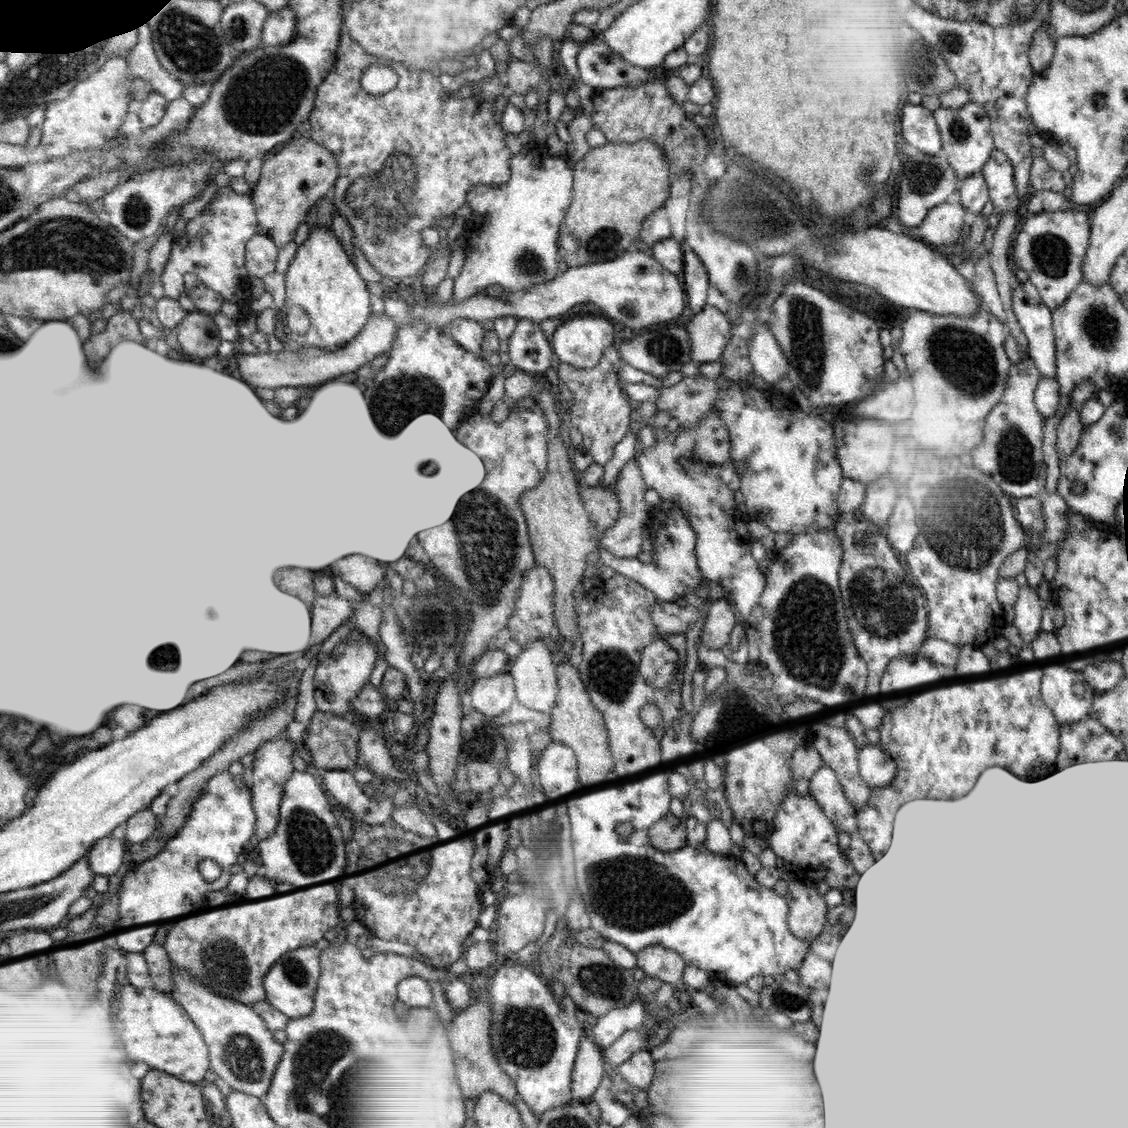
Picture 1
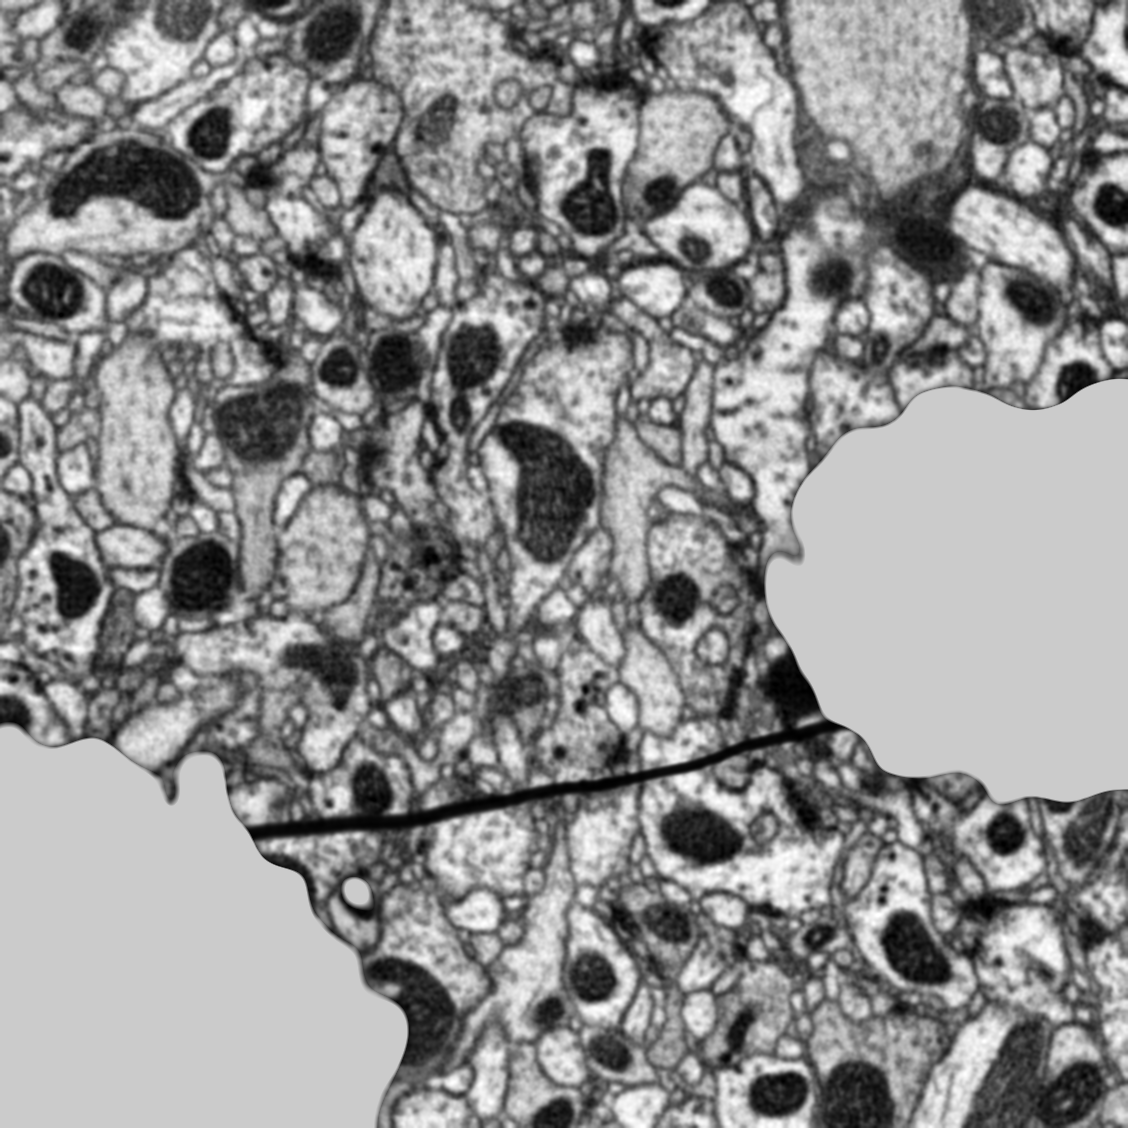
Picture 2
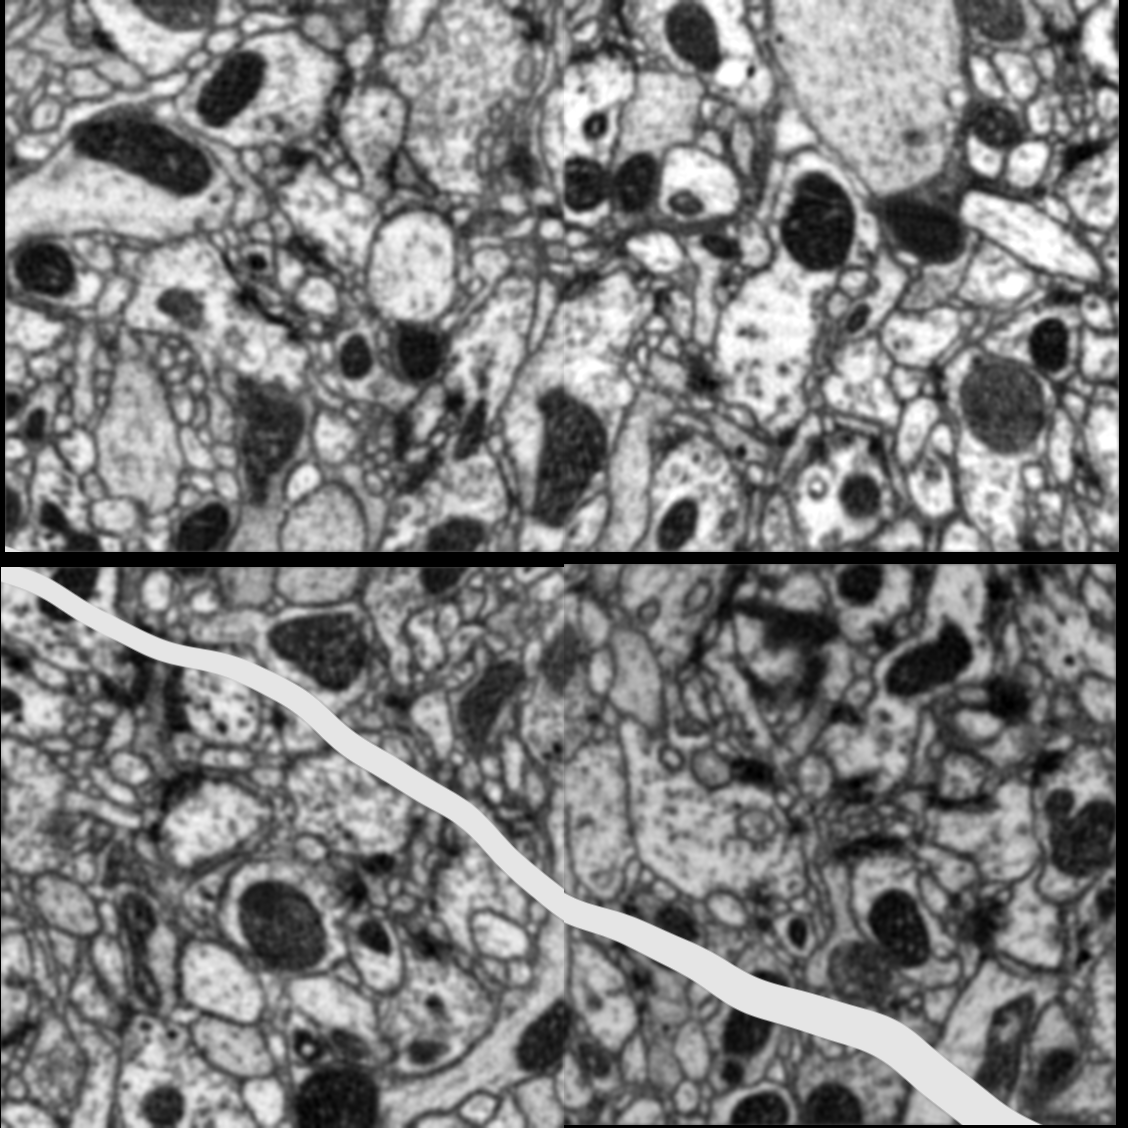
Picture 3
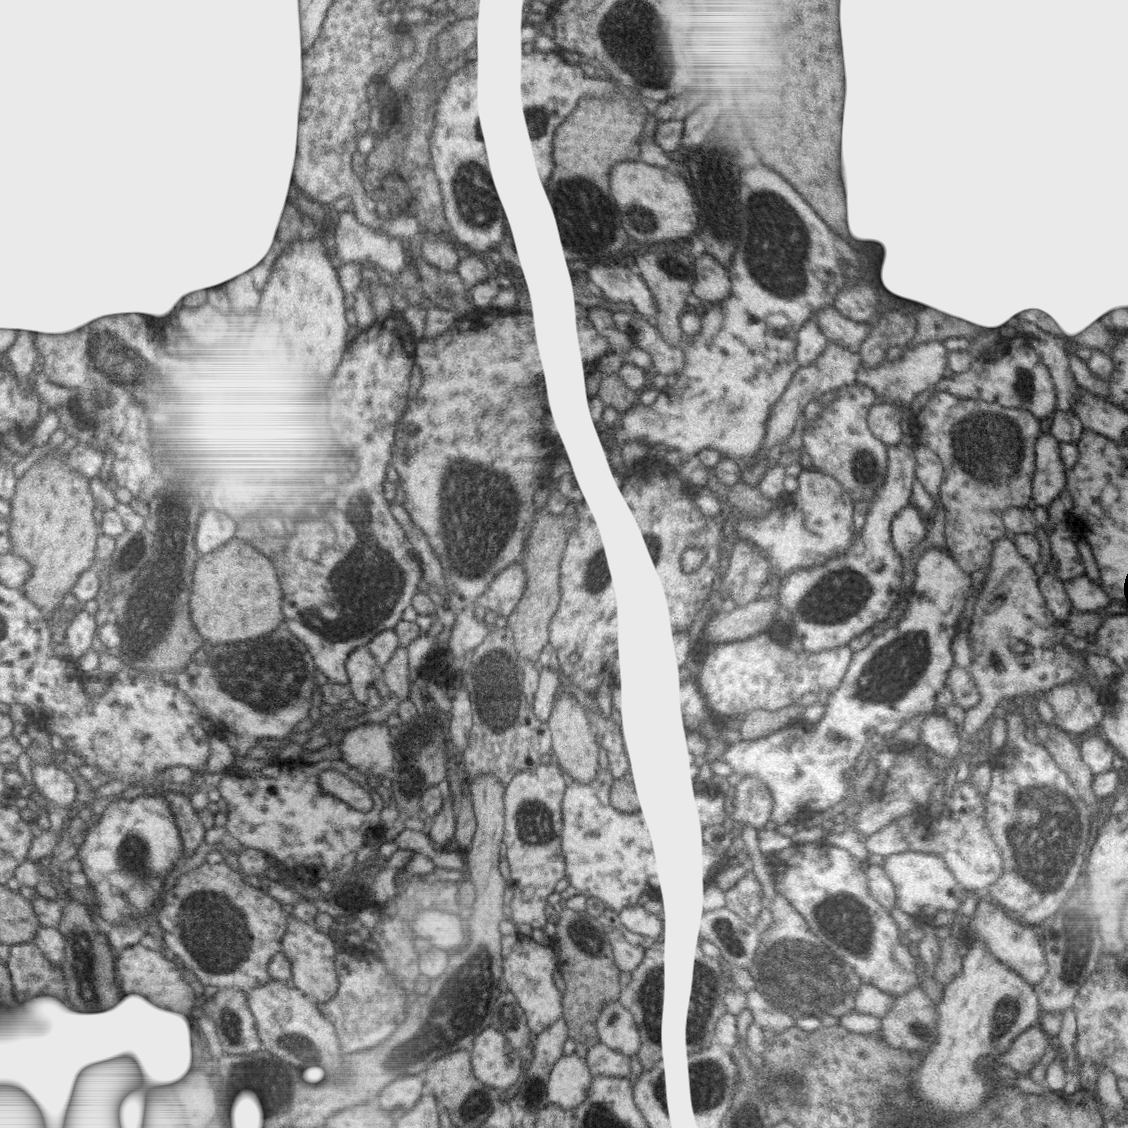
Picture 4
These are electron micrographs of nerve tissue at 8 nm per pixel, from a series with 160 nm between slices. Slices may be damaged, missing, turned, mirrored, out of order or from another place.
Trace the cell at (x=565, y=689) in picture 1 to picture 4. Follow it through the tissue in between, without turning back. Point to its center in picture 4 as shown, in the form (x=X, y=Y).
(x=571, y=739)

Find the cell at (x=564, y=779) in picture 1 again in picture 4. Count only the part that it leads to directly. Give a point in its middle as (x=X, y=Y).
(x=548, y=686)

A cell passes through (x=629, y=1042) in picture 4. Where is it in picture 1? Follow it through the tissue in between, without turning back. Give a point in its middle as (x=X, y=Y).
(x=638, y=1071)

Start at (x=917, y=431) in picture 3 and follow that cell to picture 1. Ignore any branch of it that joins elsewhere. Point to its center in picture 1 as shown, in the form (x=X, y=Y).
(x=881, y=496)

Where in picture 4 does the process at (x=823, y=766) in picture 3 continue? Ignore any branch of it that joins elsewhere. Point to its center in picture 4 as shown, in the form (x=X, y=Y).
(x=751, y=803)

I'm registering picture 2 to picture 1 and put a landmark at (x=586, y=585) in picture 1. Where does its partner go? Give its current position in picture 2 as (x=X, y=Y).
(x=648, y=524)

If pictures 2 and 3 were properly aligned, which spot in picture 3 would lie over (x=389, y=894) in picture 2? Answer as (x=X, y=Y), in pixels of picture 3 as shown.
(x=399, y=926)

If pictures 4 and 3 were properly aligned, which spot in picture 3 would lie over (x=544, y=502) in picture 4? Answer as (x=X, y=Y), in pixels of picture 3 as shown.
(x=628, y=443)

